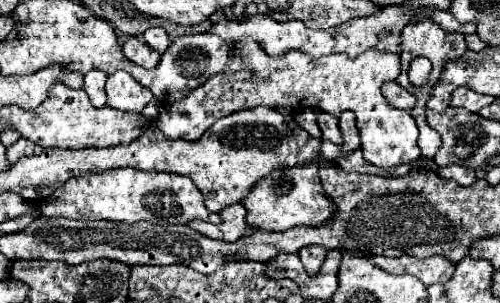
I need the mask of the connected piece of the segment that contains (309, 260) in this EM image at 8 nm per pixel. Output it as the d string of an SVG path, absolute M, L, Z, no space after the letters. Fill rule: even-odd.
M317 245L305 247L305 249L299 251L299 259L305 265L307 273L311 273L311 275L319 273L319 267L325 261L325 255L327 255L327 249L325 247L317 247Z

